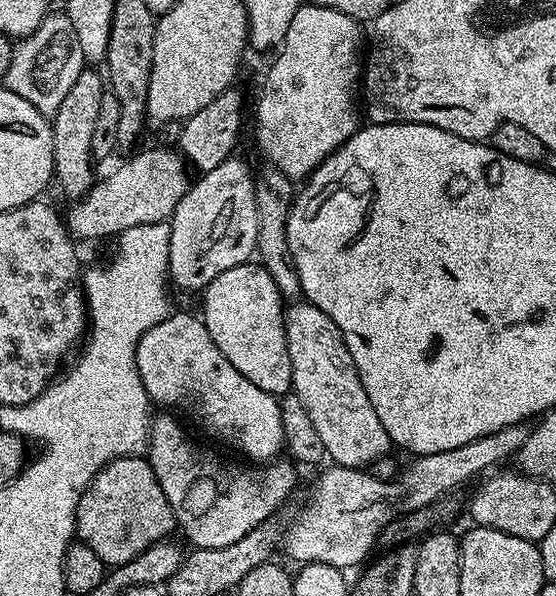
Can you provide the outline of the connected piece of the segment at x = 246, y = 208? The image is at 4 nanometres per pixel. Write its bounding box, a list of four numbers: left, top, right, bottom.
[170,158,258,292]

